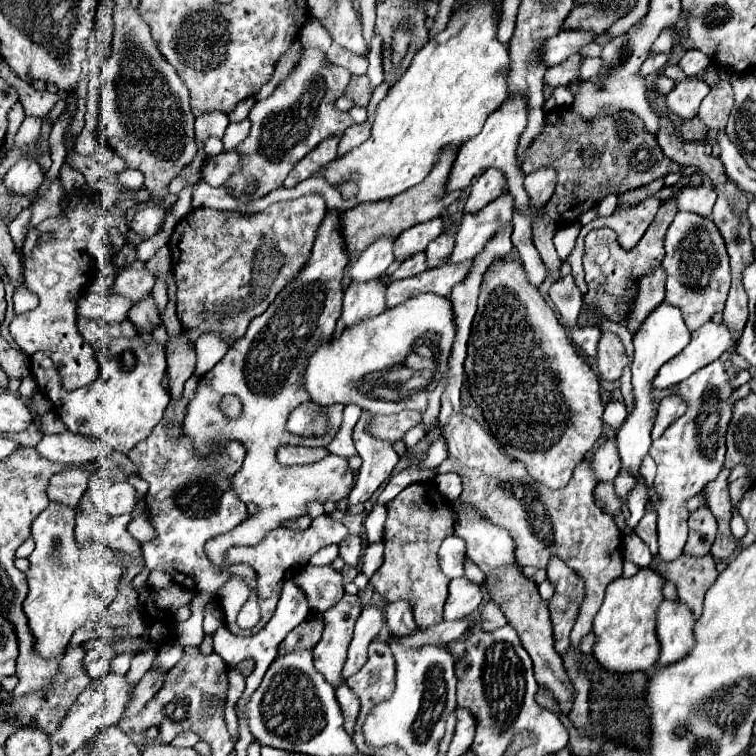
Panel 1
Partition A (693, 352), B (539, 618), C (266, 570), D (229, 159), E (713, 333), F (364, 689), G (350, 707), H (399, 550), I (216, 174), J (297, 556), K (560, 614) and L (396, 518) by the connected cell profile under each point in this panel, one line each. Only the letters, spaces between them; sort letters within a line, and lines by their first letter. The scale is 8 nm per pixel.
A E
B
C J
D I
F
G
H L
K

